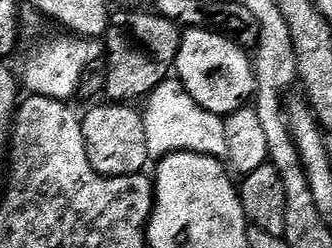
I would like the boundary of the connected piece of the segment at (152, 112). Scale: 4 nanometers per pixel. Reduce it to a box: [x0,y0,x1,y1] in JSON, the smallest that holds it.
[141,80,227,160]

